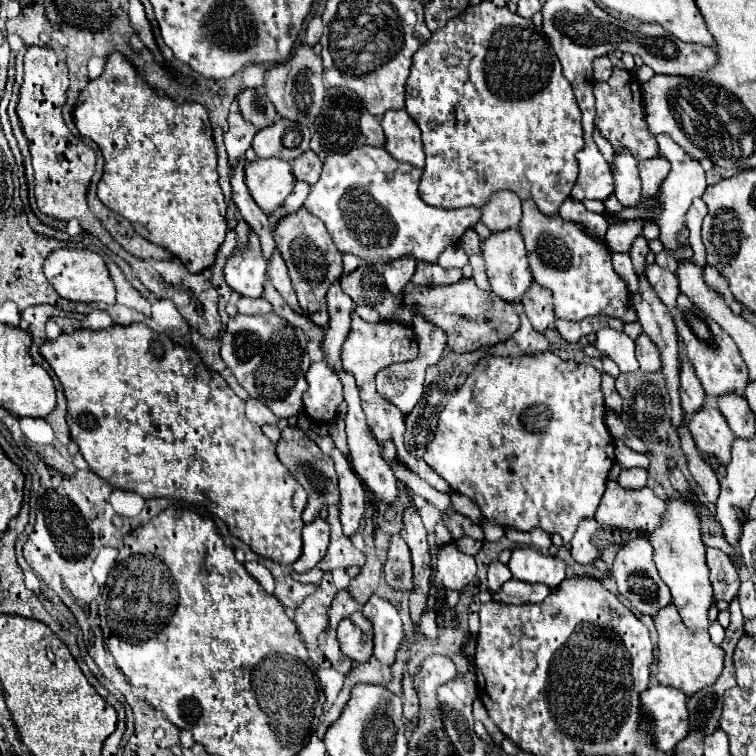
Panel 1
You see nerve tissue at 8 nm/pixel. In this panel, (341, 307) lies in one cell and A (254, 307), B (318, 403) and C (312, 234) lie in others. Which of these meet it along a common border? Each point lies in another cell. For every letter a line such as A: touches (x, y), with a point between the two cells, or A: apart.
A: apart
B: touches (329, 367)
C: touches (326, 303)

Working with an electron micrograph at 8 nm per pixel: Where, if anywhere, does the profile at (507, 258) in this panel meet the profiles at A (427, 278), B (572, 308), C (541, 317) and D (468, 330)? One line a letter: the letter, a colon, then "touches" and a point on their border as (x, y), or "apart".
A: apart
B: touches (526, 254)
C: touches (525, 292)
D: touches (502, 298)

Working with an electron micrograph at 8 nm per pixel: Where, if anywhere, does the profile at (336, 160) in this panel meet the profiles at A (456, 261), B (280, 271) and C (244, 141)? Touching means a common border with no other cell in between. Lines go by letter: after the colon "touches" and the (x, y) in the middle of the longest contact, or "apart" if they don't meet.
A: touches (445, 249)
B: apart
C: apart

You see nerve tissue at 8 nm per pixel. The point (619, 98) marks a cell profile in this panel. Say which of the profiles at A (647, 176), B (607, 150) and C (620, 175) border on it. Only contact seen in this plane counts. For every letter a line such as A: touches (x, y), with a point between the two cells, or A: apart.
A: touches (649, 159)
B: touches (605, 139)
C: touches (628, 153)

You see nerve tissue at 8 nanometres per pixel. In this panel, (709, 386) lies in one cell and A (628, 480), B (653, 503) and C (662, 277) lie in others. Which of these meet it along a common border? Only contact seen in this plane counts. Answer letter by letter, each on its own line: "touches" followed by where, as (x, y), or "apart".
A: apart
B: apart
C: touches (676, 302)

